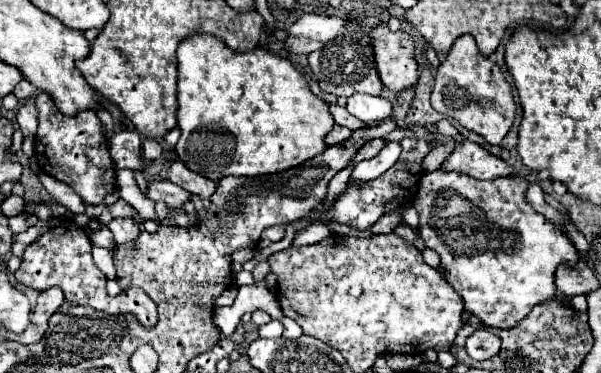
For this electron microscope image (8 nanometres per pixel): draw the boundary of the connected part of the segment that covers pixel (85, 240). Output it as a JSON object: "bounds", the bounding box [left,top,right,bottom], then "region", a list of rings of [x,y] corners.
{"bounds":[16,220,158,326],"region":[[[70,220],[60,222],[58,226],[52,226],[48,232],[44,232],[38,240],[34,240],[24,250],[22,266],[16,270],[16,280],[24,286],[30,286],[34,290],[46,290],[52,286],[62,288],[64,296],[74,304],[86,304],[96,310],[104,310],[106,314],[134,314],[144,326],[152,326],[158,320],[156,304],[142,292],[142,288],[128,288],[122,290],[118,296],[110,296],[106,292],[106,276],[98,270],[98,266],[92,260],[92,242],[84,228],[76,226]]]}

